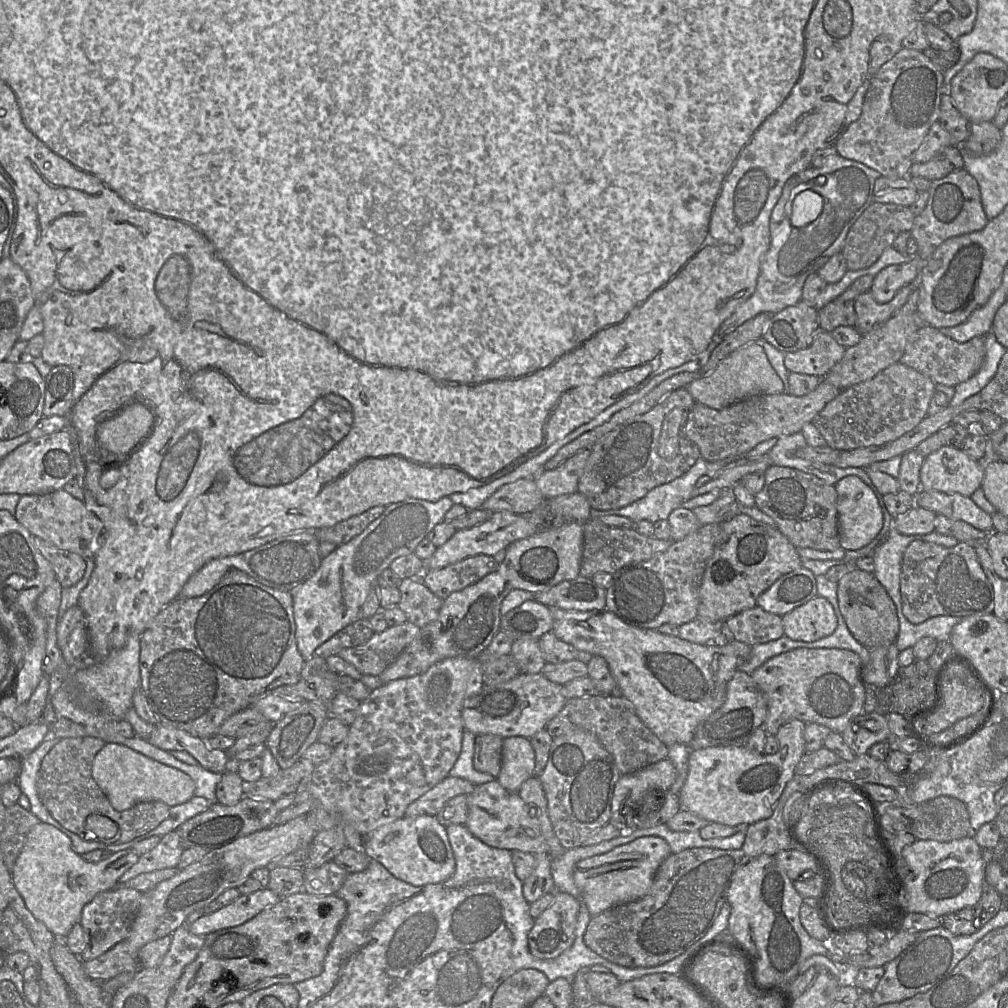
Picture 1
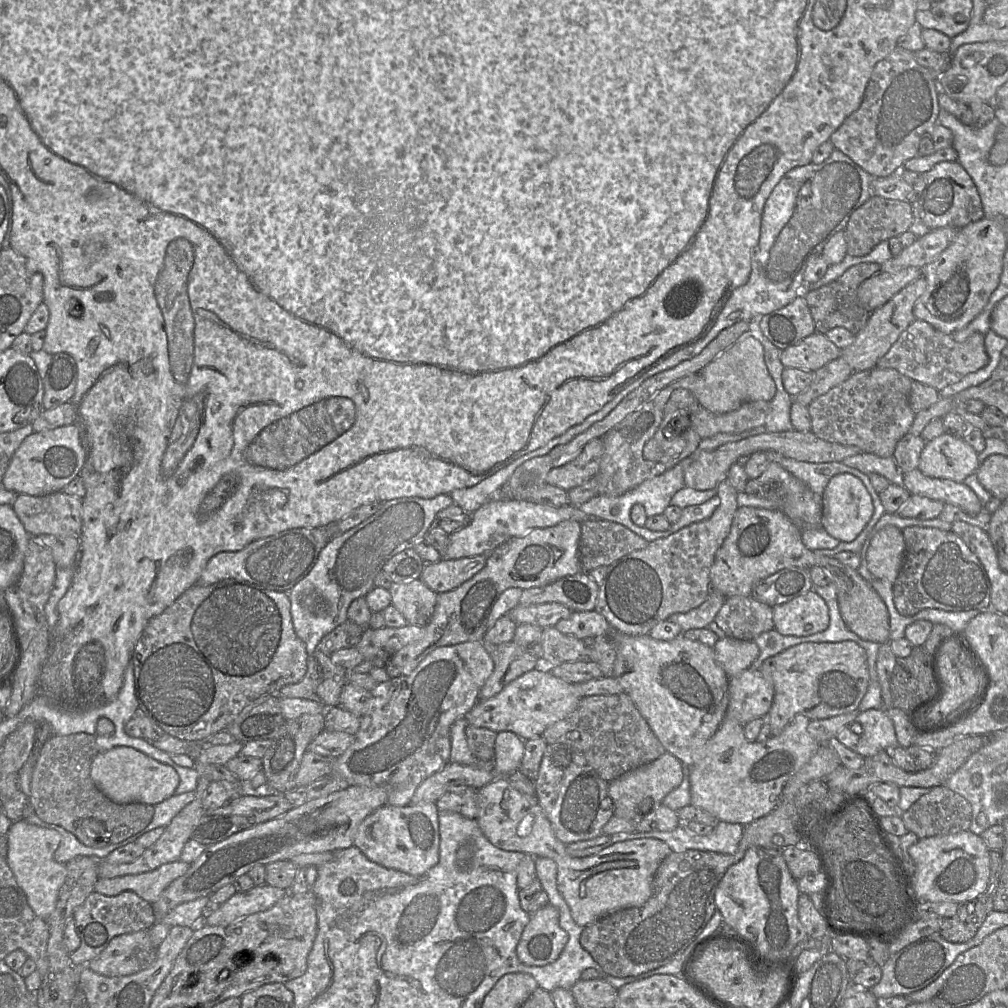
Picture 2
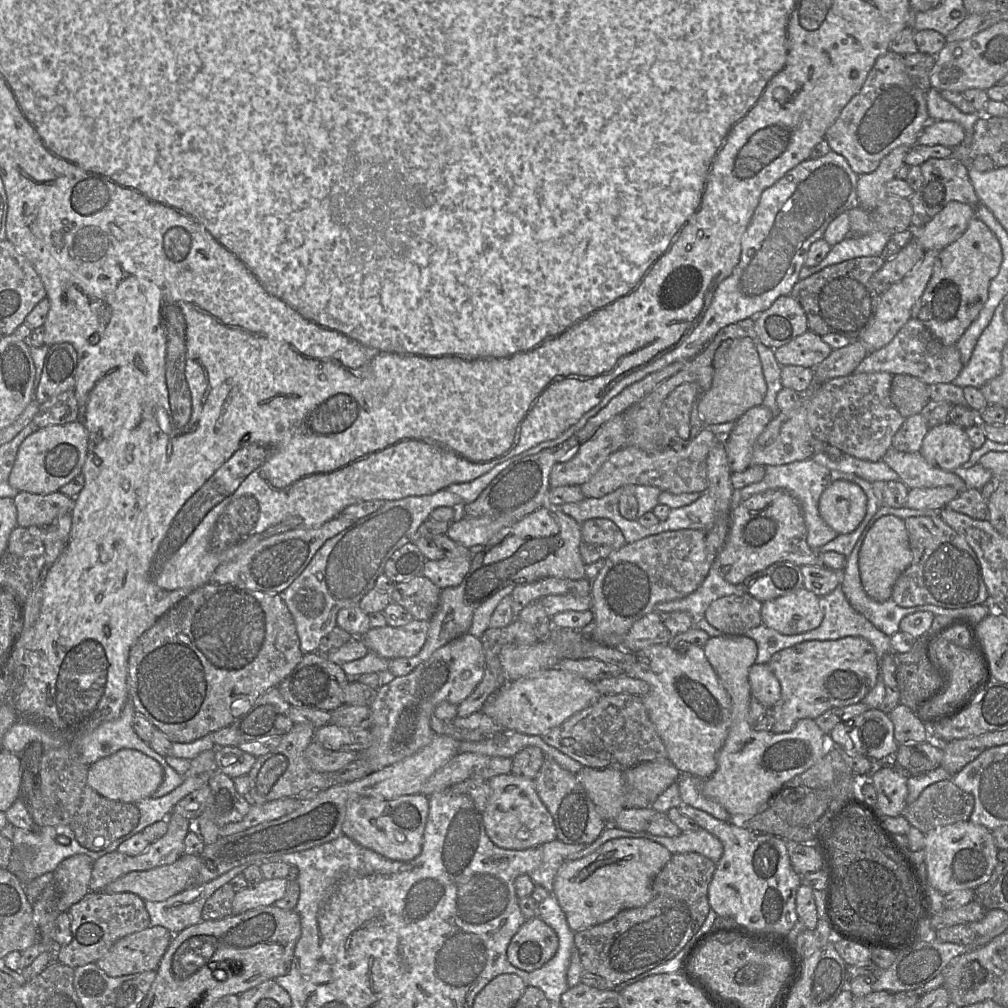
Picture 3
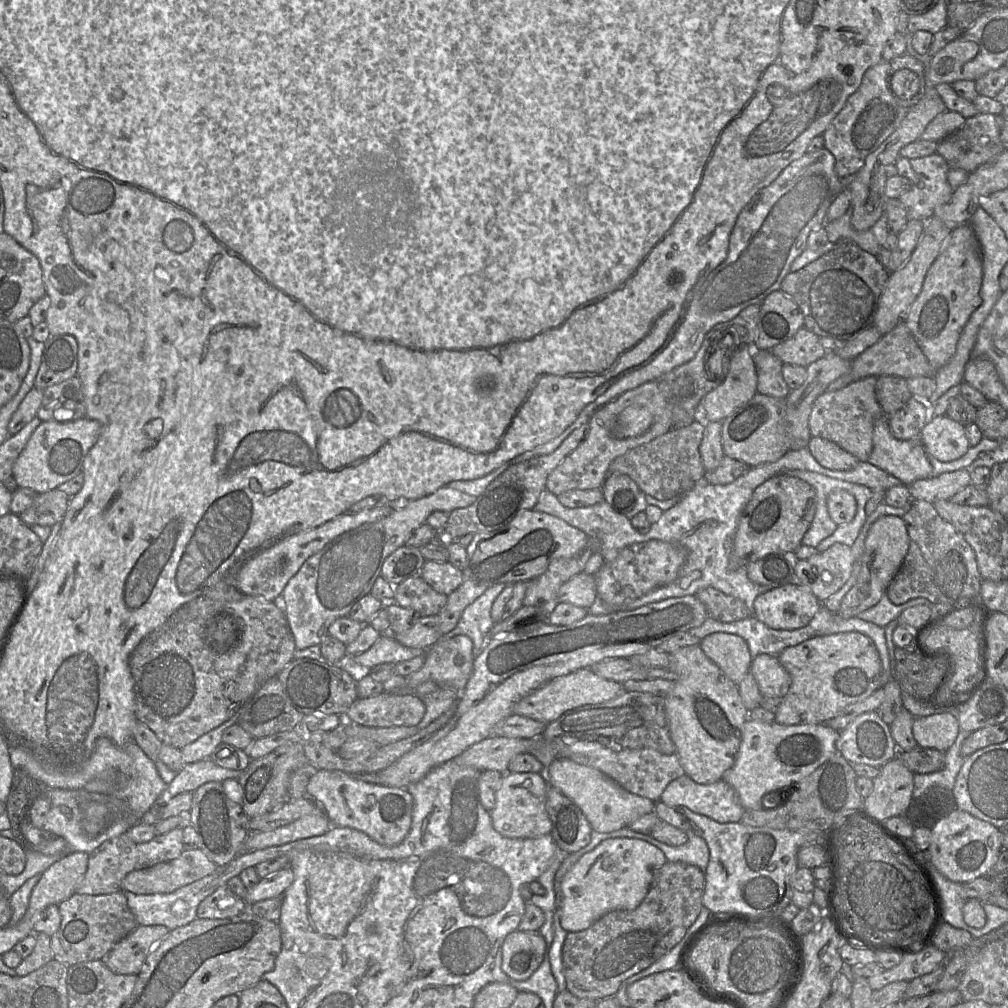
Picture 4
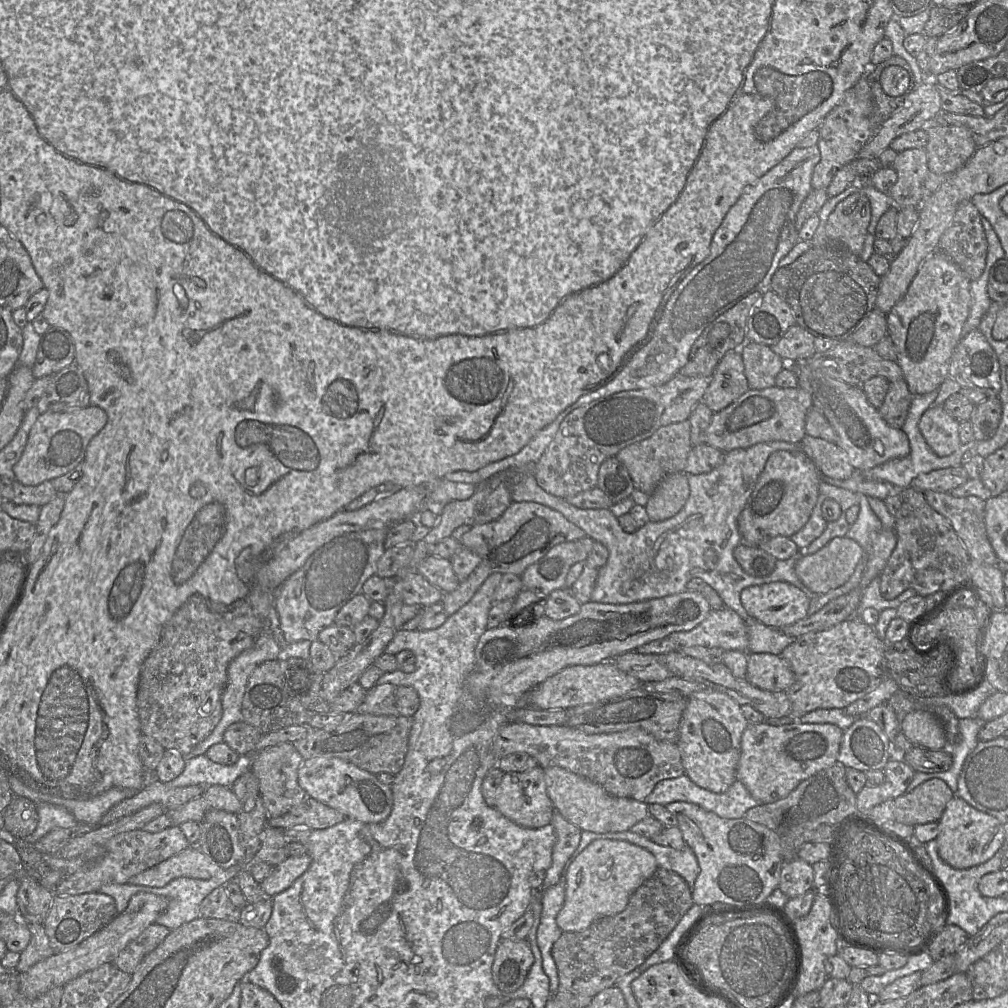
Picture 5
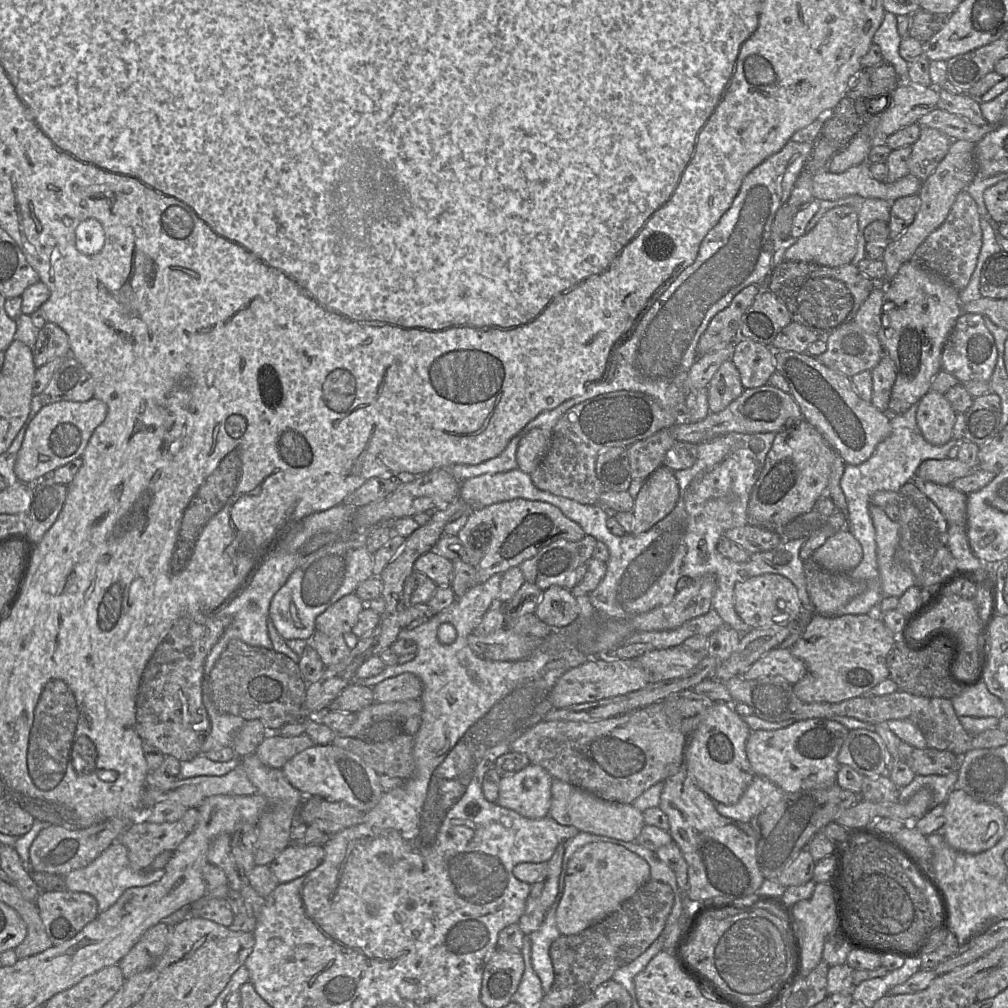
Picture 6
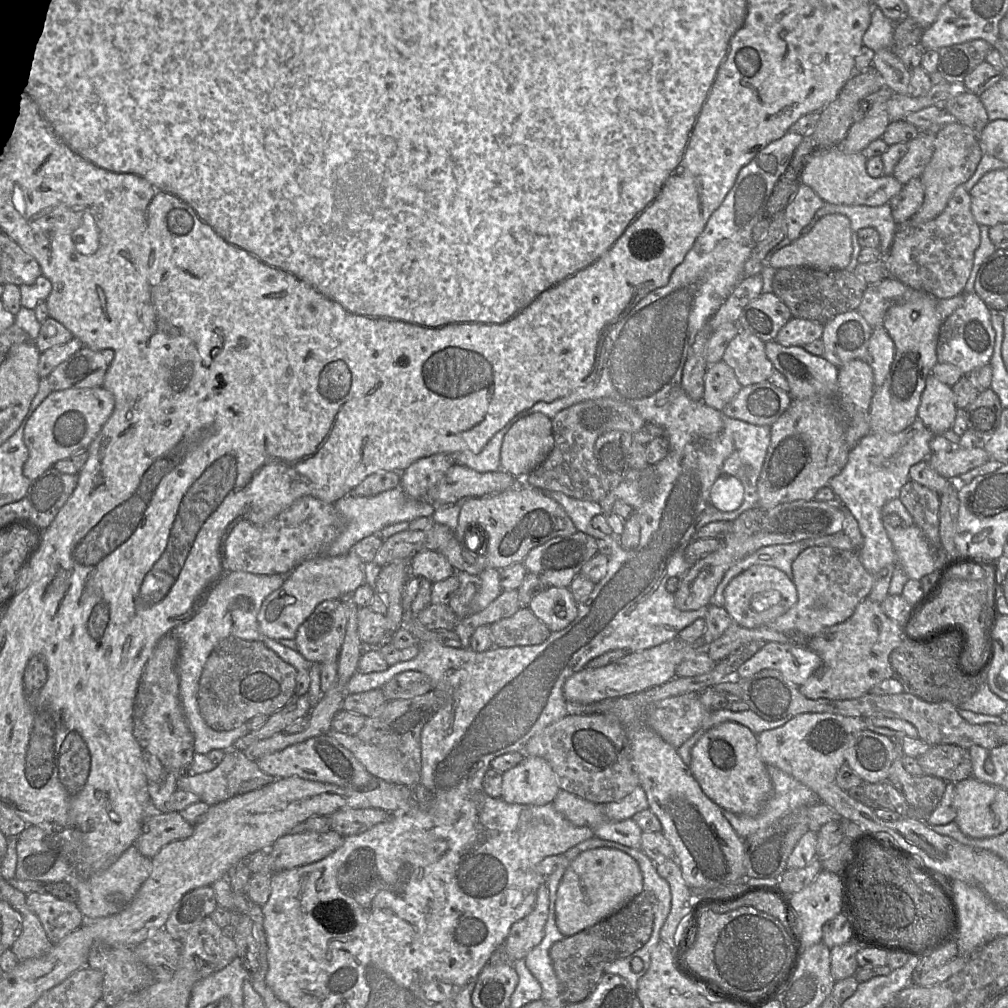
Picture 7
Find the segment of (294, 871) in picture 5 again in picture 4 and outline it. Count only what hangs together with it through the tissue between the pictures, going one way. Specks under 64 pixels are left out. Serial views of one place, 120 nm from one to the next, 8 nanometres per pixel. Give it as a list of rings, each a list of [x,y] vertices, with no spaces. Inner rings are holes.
[[[291,867],[280,868],[274,874],[261,878],[255,886],[247,890],[244,901],[247,905],[252,905],[282,895],[291,885],[293,879],[294,874]]]

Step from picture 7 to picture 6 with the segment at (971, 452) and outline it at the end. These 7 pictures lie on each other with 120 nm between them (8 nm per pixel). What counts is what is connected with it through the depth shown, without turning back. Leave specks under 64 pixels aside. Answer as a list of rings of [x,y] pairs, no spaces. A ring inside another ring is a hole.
[[[958,458],[929,459],[920,464],[915,475],[939,485],[951,485],[956,479],[968,476],[975,469]]]

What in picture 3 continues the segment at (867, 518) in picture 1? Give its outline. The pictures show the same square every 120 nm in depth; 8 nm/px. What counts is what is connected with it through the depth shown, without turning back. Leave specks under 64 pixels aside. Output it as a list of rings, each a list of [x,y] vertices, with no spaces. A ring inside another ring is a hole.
[[[838,480],[822,493],[819,512],[825,523],[837,534],[853,532],[865,517],[867,497],[855,483]]]

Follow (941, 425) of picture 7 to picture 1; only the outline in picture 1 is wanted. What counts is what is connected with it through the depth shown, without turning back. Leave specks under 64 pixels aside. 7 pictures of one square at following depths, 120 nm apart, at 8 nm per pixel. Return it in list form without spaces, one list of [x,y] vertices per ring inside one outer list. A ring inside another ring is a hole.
[[[942,446],[924,458],[920,470],[920,489],[958,493],[971,497],[973,492],[981,487],[983,477],[984,465],[982,462],[970,458],[960,448]]]

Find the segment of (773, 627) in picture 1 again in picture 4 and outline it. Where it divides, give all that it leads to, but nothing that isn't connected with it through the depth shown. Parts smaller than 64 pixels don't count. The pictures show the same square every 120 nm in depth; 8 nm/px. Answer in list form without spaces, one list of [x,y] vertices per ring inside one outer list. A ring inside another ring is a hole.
[[[714,588],[701,589],[696,597],[705,606],[707,617],[719,622],[731,623],[753,616],[742,601]]]

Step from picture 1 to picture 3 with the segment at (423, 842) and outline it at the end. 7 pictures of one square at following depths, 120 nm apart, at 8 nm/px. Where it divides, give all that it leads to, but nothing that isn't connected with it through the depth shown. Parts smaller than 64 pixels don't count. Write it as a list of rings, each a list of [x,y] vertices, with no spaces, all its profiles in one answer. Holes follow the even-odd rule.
[[[421,793],[385,800],[362,797],[348,804],[342,831],[345,836],[387,859],[408,862],[417,857],[429,813],[429,797]]]

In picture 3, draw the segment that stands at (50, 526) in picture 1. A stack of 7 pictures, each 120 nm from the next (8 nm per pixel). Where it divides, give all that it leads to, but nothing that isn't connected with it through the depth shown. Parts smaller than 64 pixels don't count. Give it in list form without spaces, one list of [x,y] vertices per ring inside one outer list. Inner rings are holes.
[[[19,492],[14,500],[18,526],[45,525],[65,514],[71,514],[74,499],[58,492],[46,495]]]

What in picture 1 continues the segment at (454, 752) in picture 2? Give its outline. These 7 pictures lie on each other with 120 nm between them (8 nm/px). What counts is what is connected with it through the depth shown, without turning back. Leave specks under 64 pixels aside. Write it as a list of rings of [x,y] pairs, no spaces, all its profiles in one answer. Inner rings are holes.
[[[464,730],[461,751],[448,776],[458,777],[474,785],[482,785],[495,780],[492,775],[478,772],[473,767],[475,735]]]

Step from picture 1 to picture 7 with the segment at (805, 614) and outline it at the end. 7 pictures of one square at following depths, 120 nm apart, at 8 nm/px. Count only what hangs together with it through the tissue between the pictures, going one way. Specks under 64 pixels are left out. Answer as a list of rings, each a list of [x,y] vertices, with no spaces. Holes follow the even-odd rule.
[[[754,565],[733,578],[724,590],[723,608],[733,622],[744,628],[758,628],[786,613],[798,599],[797,590],[787,575],[774,567]]]

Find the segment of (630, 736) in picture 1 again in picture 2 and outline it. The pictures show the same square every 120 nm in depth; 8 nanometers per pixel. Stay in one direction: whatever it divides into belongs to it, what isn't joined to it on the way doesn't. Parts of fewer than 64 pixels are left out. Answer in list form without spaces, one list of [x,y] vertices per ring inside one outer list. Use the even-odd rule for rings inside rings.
[[[626,692],[583,696],[577,708],[548,727],[542,737],[548,745],[567,744],[582,753],[587,763],[607,782],[656,760],[666,752]]]

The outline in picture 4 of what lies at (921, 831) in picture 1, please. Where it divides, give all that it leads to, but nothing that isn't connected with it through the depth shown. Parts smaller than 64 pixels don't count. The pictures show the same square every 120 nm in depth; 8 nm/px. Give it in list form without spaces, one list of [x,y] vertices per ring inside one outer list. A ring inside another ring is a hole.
[[[933,786],[929,789],[927,789],[919,798],[913,799],[910,806],[908,807],[905,815],[899,815],[904,816],[907,818],[907,820],[915,827],[930,827],[932,826],[941,818],[948,815],[950,812],[955,810],[957,808],[956,801],[952,792],[952,789],[947,789],[942,786]]]

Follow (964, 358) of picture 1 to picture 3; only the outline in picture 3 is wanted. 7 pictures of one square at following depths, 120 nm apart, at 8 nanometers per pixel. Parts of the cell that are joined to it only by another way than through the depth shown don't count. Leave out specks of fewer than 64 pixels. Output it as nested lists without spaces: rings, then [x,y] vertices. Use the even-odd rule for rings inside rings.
[[[914,318],[899,330],[890,343],[868,353],[853,374],[887,372],[891,375],[908,375],[927,385],[953,383],[962,371],[960,352],[955,345],[945,345],[930,330]]]

